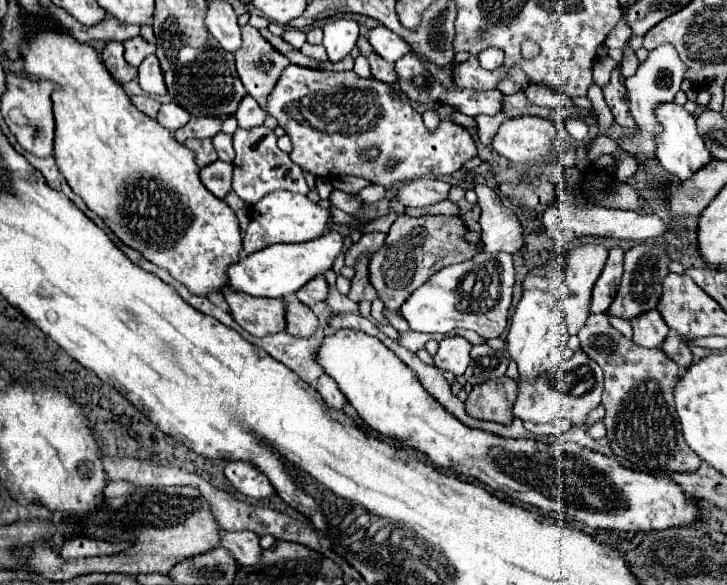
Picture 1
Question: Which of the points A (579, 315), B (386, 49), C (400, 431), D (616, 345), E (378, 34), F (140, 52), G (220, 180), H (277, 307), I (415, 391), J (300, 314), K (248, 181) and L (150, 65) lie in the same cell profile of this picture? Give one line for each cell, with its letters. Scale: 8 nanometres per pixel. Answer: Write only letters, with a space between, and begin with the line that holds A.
A
B E
C I
D
F
G
H
J
K
L

